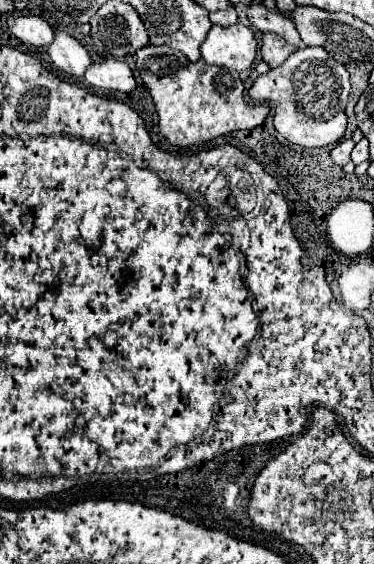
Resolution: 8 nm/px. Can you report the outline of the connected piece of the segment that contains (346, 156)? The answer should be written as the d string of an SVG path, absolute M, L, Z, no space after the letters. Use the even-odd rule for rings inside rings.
M342 139L342 141L338 141L334 145L334 149L330 151L330 155L332 155L332 159L334 159L336 165L344 167L350 161L350 151L352 149L354 149L354 141L352 139Z

